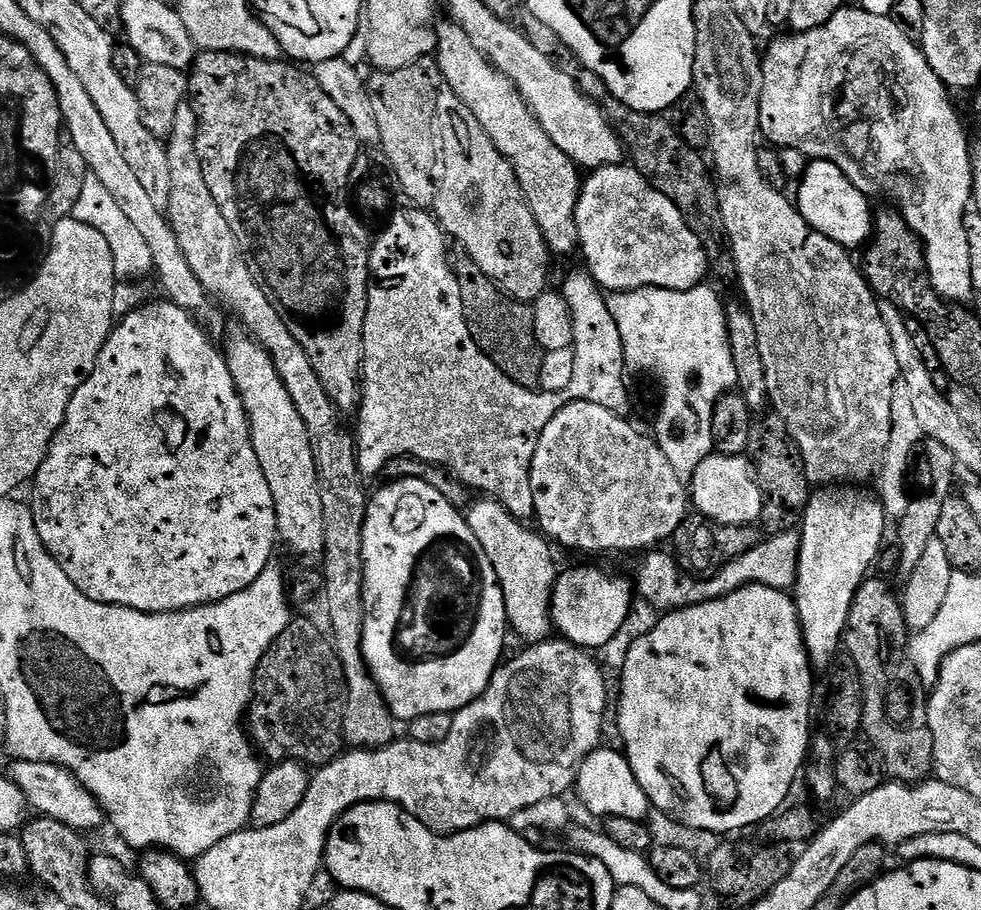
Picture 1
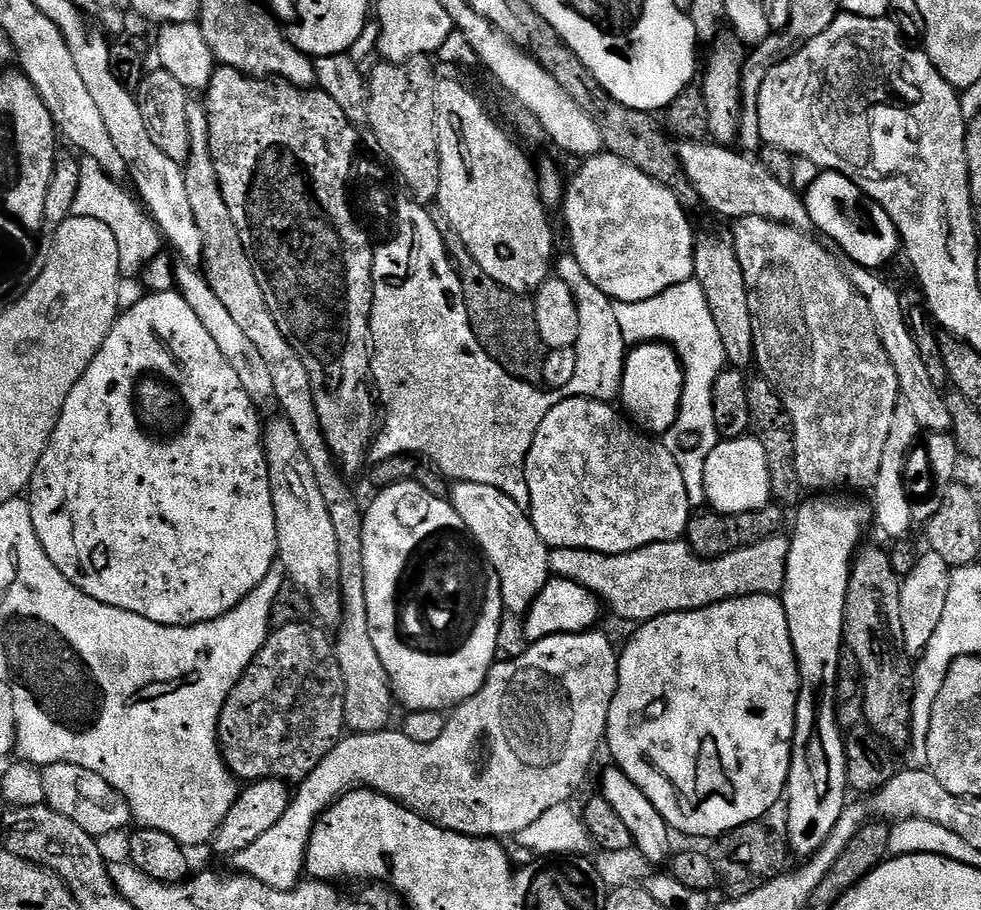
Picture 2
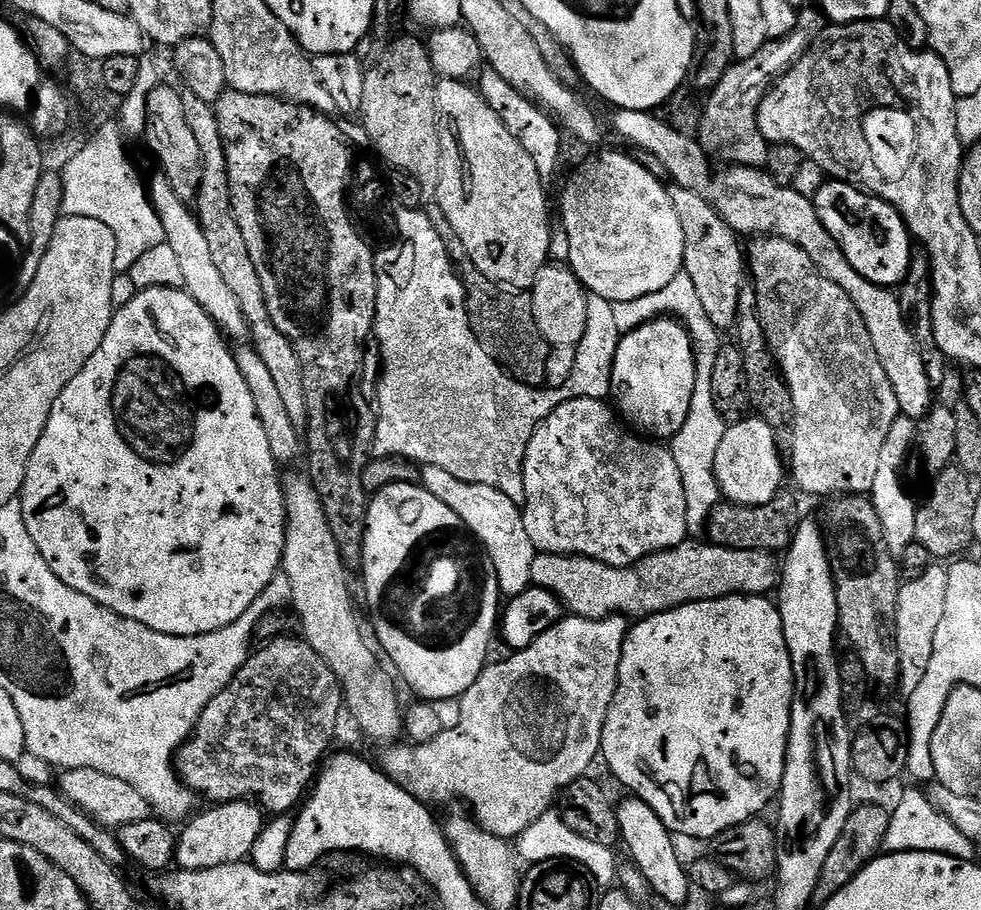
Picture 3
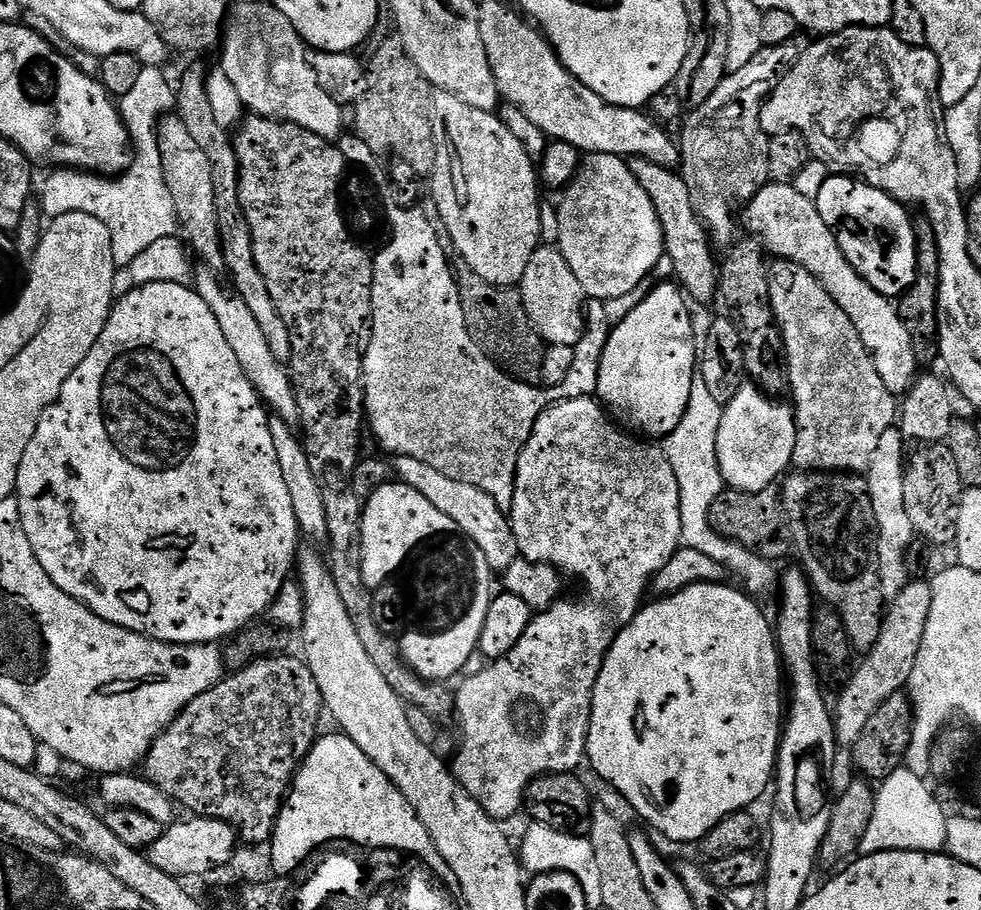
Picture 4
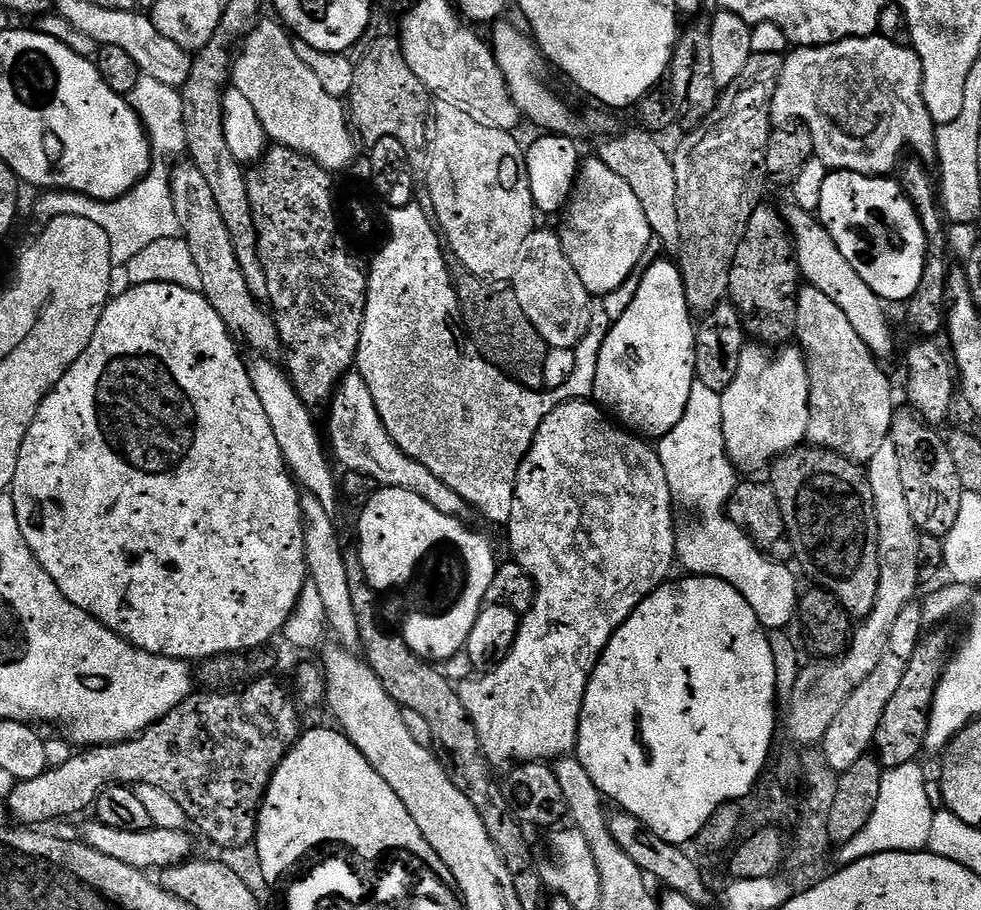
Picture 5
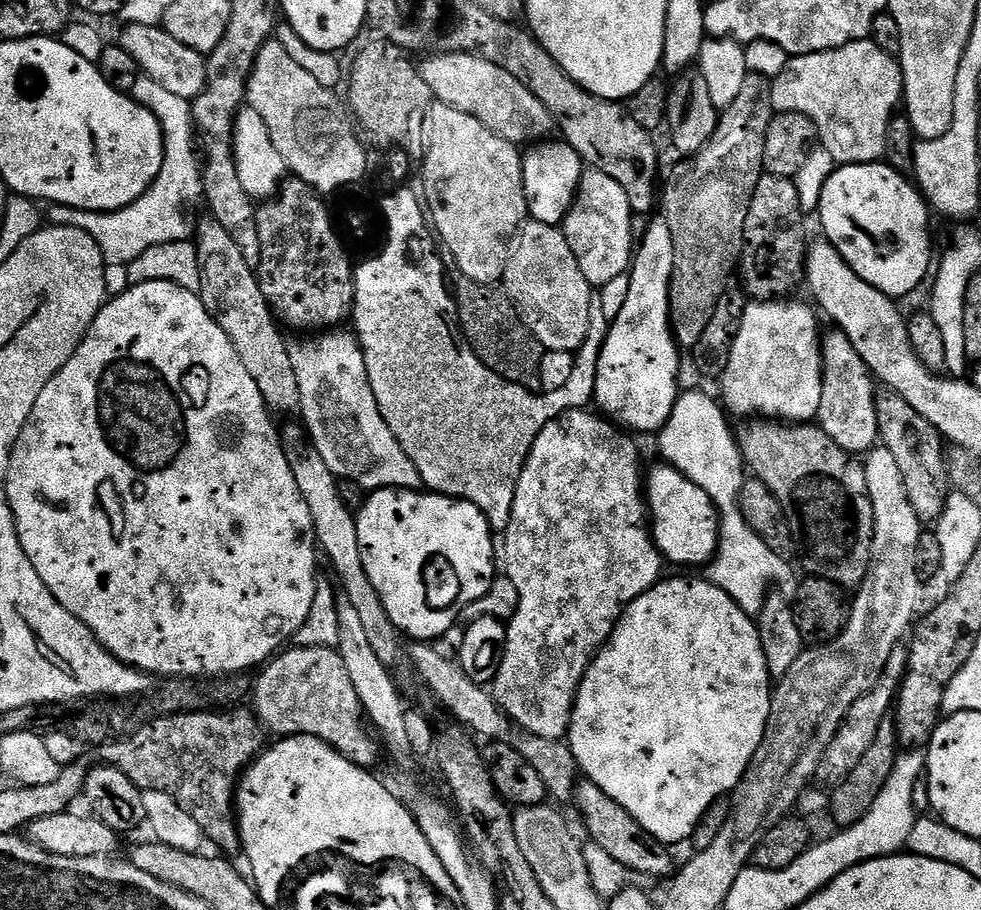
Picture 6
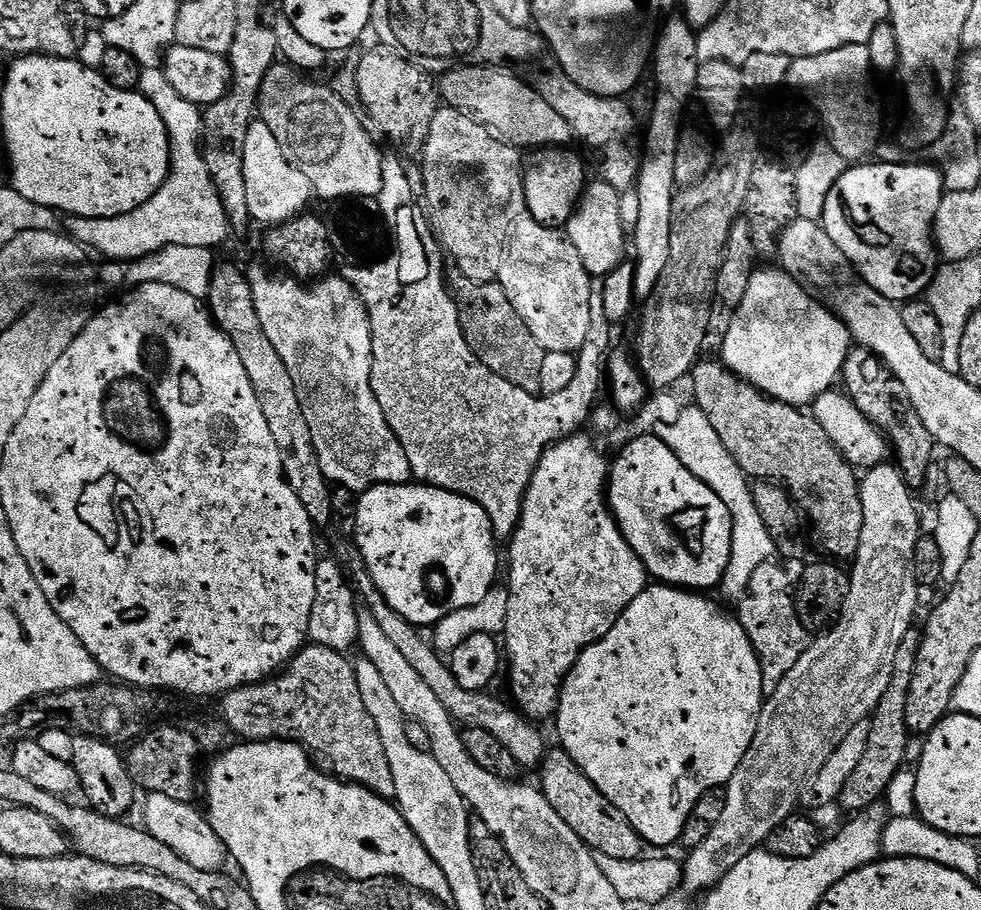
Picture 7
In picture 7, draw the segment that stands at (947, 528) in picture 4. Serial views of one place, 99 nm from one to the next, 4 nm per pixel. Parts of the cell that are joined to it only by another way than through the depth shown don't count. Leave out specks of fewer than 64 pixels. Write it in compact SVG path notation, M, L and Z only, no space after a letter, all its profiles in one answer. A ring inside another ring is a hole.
M859 346L853 347L848 353L842 384L843 380L846 394L858 406L858 410L862 410L864 417L888 437L891 451L897 456L895 459L898 461L900 473L909 488L919 490L932 468L932 455L938 452L938 445L929 430L926 430L922 418L918 418L918 410L914 410L914 402L910 402L906 386L898 382L898 378L870 349Z

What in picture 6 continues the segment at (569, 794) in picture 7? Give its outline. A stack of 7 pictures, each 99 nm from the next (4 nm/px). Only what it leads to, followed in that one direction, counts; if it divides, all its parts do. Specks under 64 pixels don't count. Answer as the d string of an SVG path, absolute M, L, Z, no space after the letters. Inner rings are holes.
M587 778L581 779L576 785L574 808L580 811L580 816L588 827L587 839L593 844L602 846L602 850L606 850L606 854L610 854L614 862L622 862L622 866L626 866L629 873L660 876L663 872L673 871L673 849L658 838L654 838L646 830L642 830L642 826L638 826L638 822L634 822L634 818L630 818L630 814L626 814L626 810L622 810L622 806L618 806L614 798L610 798L610 794L603 792Z

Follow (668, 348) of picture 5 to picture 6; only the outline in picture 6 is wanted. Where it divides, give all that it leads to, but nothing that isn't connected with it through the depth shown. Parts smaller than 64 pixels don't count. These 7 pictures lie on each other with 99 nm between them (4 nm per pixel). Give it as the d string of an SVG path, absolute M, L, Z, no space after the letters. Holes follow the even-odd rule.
M656 218L652 222L644 237L639 237L627 273L630 290L626 290L626 302L622 302L618 318L611 321L598 358L594 404L621 429L656 434L670 418L676 397L682 391L682 349L672 334L668 297L674 270L674 238L670 238L670 226L665 220Z

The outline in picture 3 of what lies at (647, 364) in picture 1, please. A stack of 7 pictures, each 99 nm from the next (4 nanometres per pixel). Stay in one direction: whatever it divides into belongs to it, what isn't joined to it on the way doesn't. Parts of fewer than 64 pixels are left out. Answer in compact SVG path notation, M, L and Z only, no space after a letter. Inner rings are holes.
M680 272L674 280L662 286L654 294L646 294L642 298L634 298L630 302L613 304L615 321L621 334L633 332L638 326L648 324L652 320L672 317L684 325L692 340L692 352L696 355L696 385L694 398L690 402L690 414L686 418L686 426L677 436L673 436L670 447L674 454L674 462L678 462L678 470L682 474L682 490L686 490L686 518L689 533L703 529L708 522L712 507L721 503L722 493L716 477L714 458L718 458L718 446L722 446L722 438L726 422L722 414L718 414L718 406L714 406L712 379L714 378L714 358L718 358L718 350L722 346L721 329L710 322L702 301L698 298L698 290L690 279L690 274Z

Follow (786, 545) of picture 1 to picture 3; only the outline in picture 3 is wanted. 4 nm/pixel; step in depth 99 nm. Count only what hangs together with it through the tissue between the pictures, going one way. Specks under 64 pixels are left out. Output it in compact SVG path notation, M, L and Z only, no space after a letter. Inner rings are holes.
M689 538L677 548L652 552L629 568L610 566L585 556L542 552L530 566L530 578L535 587L557 596L571 615L587 620L605 620L613 614L643 618L694 602L727 596L768 596L777 591L782 564L773 553L703 543Z

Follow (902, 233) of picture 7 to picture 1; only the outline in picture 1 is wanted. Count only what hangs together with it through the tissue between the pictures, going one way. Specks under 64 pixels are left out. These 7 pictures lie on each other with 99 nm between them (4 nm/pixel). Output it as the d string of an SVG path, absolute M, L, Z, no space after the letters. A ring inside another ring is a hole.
M812 160L799 184L798 207L810 227L849 250L863 249L869 243L874 231L874 212L868 209L869 197L859 192L838 166L828 160Z

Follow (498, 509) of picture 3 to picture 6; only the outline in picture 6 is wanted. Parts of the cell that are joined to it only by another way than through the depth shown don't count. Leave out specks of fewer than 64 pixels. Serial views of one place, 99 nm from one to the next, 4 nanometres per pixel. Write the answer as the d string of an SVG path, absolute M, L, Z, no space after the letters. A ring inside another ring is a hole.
M324 330L319 334L309 335L307 338L300 338L300 341L289 343L288 353L290 354L290 362L294 362L294 374L298 374L298 394L300 395L299 415L304 415L302 419L303 427L306 429L307 435L310 437L312 444L318 450L318 454L322 454L322 462L326 462L326 466L330 466L330 470L338 478L353 480L361 485L365 490L375 490L378 488L410 488L413 490L421 487L420 475L418 474L418 466L414 466L414 462L410 462L410 458L406 458L406 450L402 450L402 446L398 446L398 438L394 438L394 434L390 434L390 426L386 426L386 418L382 418L382 414L378 410L378 402L374 398L374 390L370 390L370 382L366 374L366 358L364 352L360 348L360 341L351 331L345 330Z

